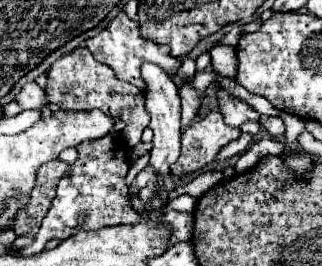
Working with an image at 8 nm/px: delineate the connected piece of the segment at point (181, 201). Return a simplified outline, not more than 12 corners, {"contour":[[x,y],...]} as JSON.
{"contour":[[188,194],[175,198],[160,210],[193,213],[197,199]]}

